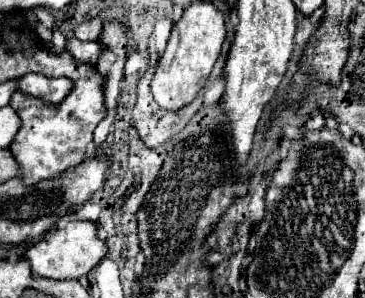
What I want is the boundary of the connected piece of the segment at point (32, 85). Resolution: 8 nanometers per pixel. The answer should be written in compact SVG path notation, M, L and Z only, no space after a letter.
M24 74L18 80L18 90L52 104L60 104L70 94L72 84L74 82L70 78L44 78L42 74Z

